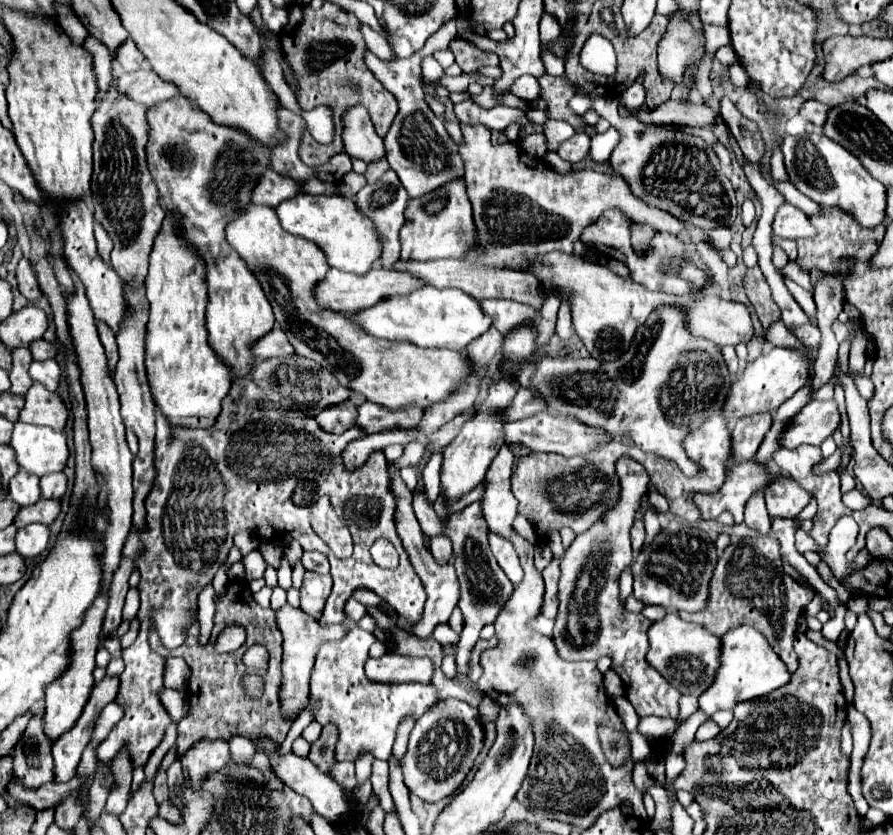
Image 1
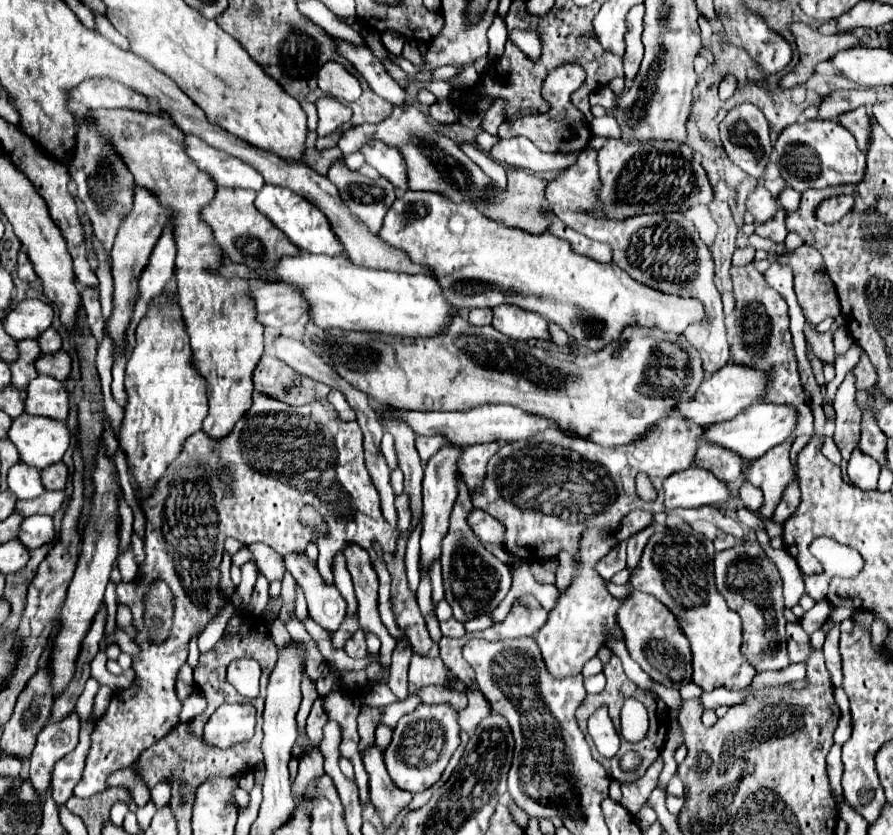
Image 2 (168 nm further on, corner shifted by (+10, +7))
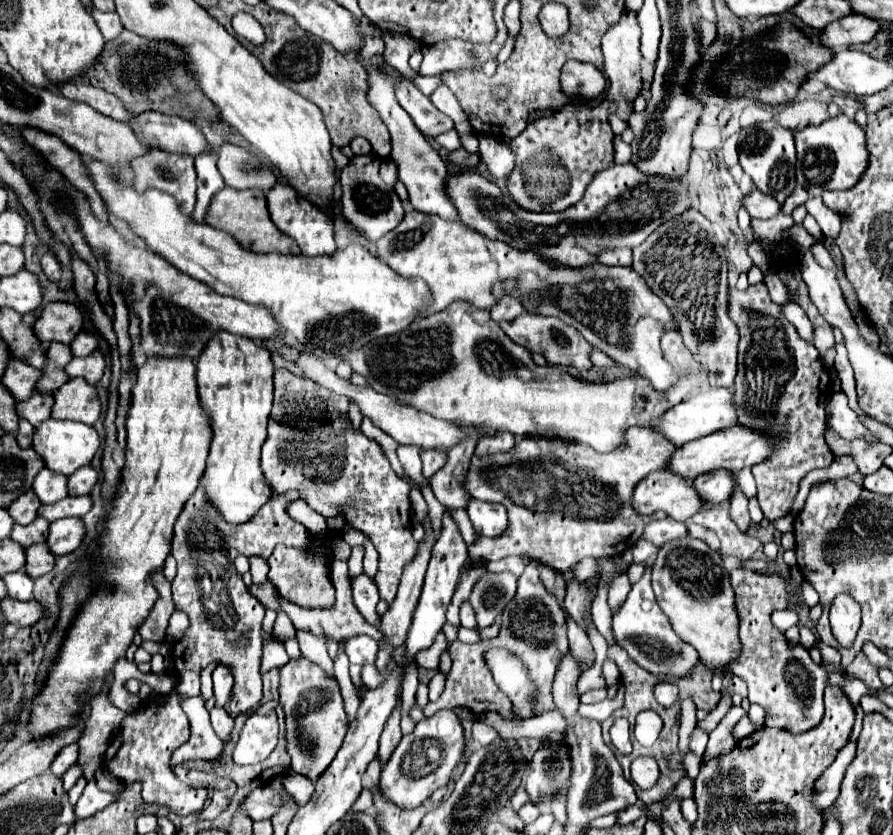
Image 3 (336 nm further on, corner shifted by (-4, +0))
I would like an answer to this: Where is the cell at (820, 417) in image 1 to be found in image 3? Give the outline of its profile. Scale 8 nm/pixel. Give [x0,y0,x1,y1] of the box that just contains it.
[666,426,772,480]

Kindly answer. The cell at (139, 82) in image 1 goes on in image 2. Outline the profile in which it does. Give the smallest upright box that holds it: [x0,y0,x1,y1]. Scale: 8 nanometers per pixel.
[70,77,150,113]

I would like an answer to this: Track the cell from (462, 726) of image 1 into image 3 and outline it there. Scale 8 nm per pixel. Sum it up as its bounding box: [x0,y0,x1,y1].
[380,710,464,810]

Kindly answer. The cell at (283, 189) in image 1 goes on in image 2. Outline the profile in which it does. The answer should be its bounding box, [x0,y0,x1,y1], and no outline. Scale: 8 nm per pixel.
[186,135,264,191]

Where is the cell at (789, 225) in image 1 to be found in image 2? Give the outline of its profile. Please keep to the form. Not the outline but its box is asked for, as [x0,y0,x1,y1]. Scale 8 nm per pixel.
[746,185,780,223]

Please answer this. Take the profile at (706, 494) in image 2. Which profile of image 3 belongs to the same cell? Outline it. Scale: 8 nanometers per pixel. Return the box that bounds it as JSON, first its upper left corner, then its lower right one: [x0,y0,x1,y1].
[632,470,704,522]

